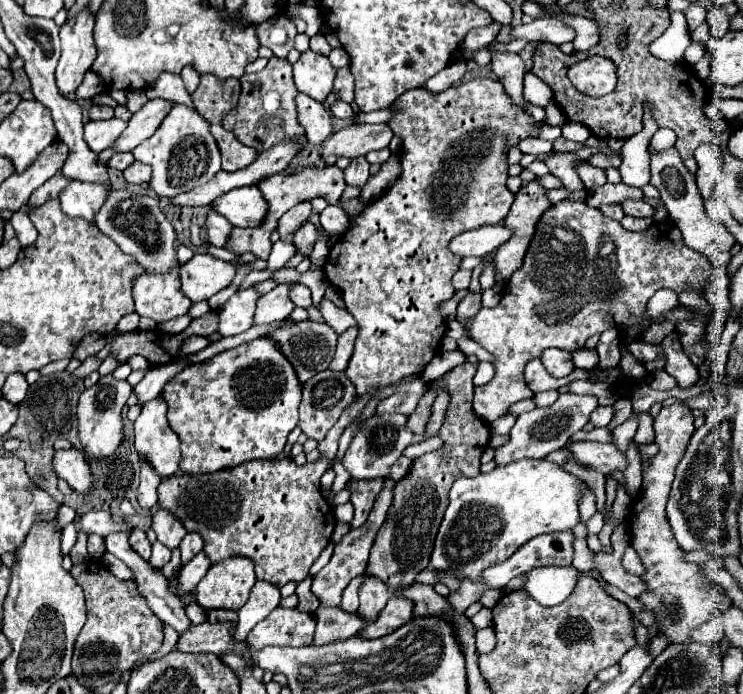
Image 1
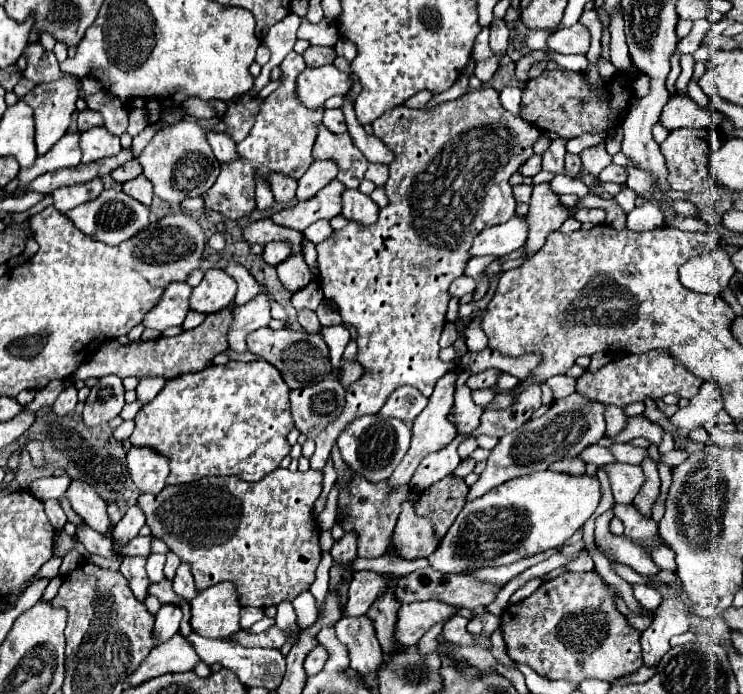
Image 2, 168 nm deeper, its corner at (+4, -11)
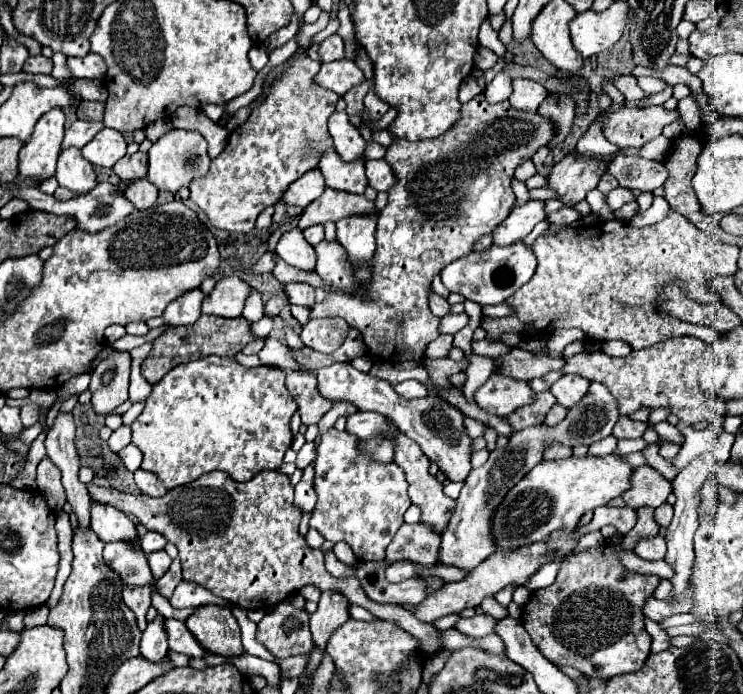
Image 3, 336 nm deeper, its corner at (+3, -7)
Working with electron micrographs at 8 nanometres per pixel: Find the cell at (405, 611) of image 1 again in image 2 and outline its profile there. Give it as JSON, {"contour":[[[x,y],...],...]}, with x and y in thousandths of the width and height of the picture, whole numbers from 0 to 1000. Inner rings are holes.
{"contour":[[[587,865],[541,870],[533,899],[533,925],[541,931],[560,931],[563,922],[590,896],[603,893],[616,882],[614,873]]]}

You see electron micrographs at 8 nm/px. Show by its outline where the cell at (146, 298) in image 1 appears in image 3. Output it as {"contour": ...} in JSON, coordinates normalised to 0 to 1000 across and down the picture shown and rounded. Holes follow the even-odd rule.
{"contour":[[[268,415],[244,424],[238,432],[233,432],[222,444],[222,450],[219,450],[222,467],[227,467],[227,470],[254,470],[254,467],[260,467],[271,455],[273,427],[276,424]]]}

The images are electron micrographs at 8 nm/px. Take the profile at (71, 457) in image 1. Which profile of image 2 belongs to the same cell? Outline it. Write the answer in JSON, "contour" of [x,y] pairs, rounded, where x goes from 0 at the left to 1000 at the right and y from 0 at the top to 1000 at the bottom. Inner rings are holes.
{"contour":[[[100,692],[89,709],[89,718],[94,720],[100,738],[129,767],[135,769],[145,769],[151,764],[148,755],[148,744],[143,738],[143,723],[129,712],[129,706],[110,695],[110,692]]]}

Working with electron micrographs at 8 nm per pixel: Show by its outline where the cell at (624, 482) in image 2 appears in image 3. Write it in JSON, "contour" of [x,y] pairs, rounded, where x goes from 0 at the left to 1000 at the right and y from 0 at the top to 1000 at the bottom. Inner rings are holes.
{"contour":[[[860,671],[852,674],[847,686],[849,703],[838,709],[838,720],[849,732],[860,729],[876,729],[884,732],[898,720],[898,715],[906,709],[906,700],[900,692],[895,692],[882,674],[876,671]]]}

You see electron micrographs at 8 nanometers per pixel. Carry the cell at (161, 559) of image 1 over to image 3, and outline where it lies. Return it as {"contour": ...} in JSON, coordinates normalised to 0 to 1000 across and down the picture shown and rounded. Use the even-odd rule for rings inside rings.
{"contour":[[[222,793],[206,795],[206,798],[201,798],[198,804],[201,804],[201,816],[203,816],[203,824],[206,824],[206,833],[214,836],[214,833],[225,824],[225,818],[227,818],[227,813],[230,813],[230,804],[225,801]]]}

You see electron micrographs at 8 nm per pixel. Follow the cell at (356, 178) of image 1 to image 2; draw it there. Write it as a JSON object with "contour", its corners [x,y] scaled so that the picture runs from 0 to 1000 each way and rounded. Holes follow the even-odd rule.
{"contour":[[[463,274],[463,297],[460,311],[471,320],[482,320],[487,326],[498,326],[509,317],[509,297],[498,288],[498,282],[485,274]]]}

